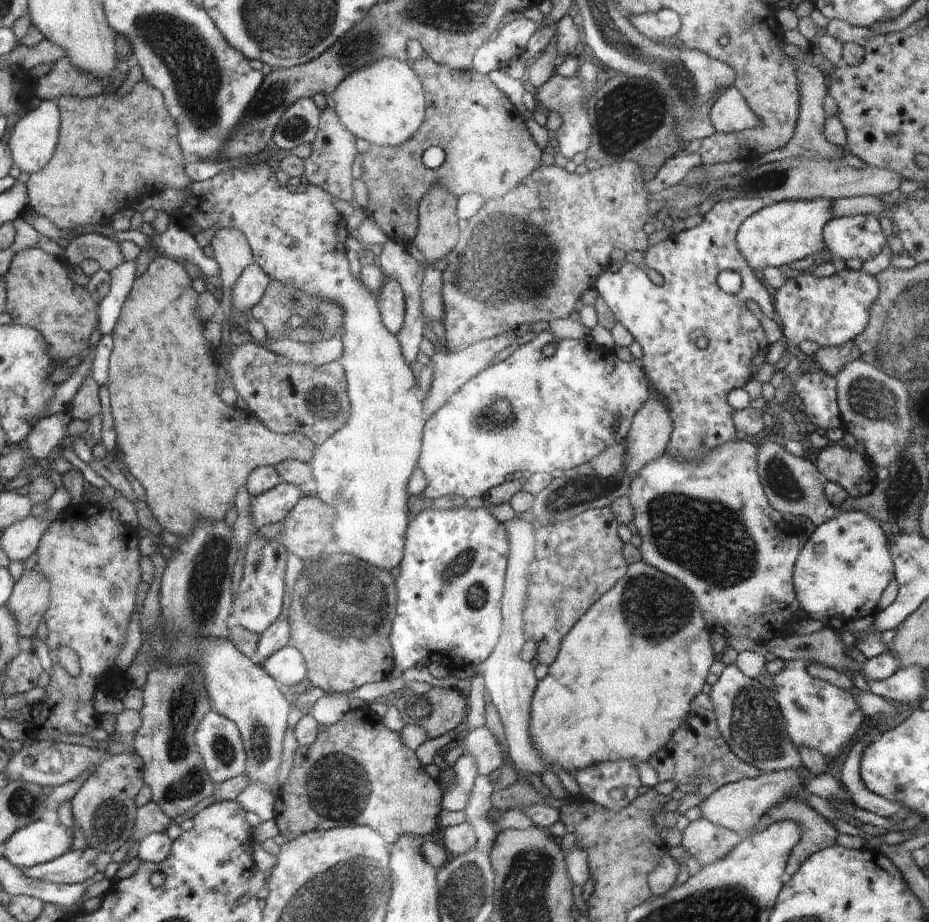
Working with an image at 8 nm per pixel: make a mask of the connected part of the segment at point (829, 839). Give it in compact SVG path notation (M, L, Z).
M786 799L779 807L772 807L760 821L756 830L764 830L772 823L788 819L794 821L802 829L802 838L795 844L788 859L786 877L790 878L798 872L808 858L825 849L826 846L836 845L838 832L822 818L809 804L796 799Z

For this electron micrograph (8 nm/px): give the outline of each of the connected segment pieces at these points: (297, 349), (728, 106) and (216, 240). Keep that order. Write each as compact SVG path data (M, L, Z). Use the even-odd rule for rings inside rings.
M282 337L273 341L268 339L264 346L273 353L302 364L325 365L340 360L343 353L343 344L339 337L315 343L301 343Z
M734 85L711 106L711 121L718 133L738 132L761 125L761 120Z
M218 228L210 244L221 272L223 289L228 293L242 271L254 262L254 252L245 234L237 228Z

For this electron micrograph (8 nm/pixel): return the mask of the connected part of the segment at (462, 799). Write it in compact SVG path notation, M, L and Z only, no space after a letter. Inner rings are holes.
M460 755L450 775L451 779L444 789L444 810L464 810L469 805L473 784L478 775L477 764L471 756Z

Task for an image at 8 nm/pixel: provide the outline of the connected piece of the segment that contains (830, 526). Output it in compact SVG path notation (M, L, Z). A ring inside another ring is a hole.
M840 510L829 521L817 525L810 536L805 536L805 546L795 566L796 596L809 618L820 621L824 627L830 627L840 634L850 630L856 637L855 644L867 659L890 650L889 645L880 642L882 633L875 632L875 624L880 612L877 608L878 599L895 575L892 559L891 552L888 552L888 538L876 520L862 511ZM816 544L824 544L823 552L817 553L814 550Z

